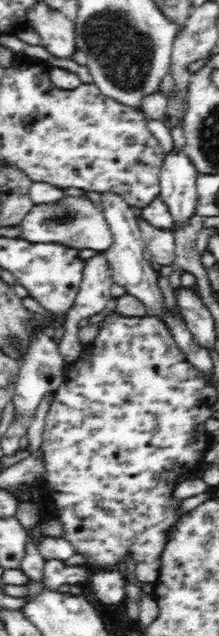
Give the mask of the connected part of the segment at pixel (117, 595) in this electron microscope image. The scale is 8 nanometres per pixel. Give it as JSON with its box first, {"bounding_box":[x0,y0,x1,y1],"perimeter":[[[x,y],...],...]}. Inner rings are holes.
{"bounding_box":[91,570,127,606],"perimeter":[[[102,570],[91,574],[94,596],[104,606],[118,606],[127,600],[126,579],[118,570]]]}

